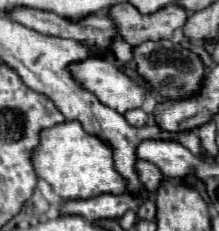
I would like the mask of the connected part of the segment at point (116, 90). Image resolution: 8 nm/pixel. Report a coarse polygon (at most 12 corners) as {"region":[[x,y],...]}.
{"region":[[91,55],[69,71],[119,113],[141,107],[145,89],[111,59]]}

